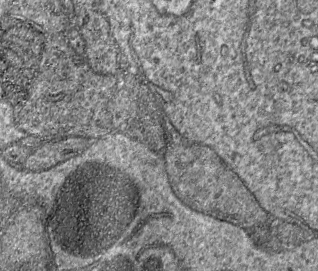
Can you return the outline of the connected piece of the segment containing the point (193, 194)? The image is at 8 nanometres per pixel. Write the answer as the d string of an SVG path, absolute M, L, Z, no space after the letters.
M163 113L163 126L167 136L167 147L163 158L168 177L175 194L194 210L236 224L244 229L272 224L275 221L260 206L255 196L208 146L194 143L183 137Z

